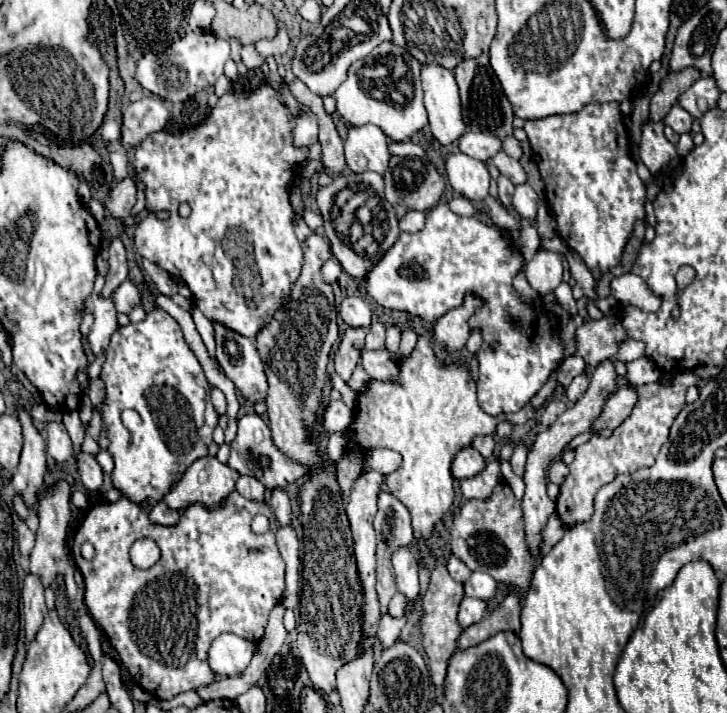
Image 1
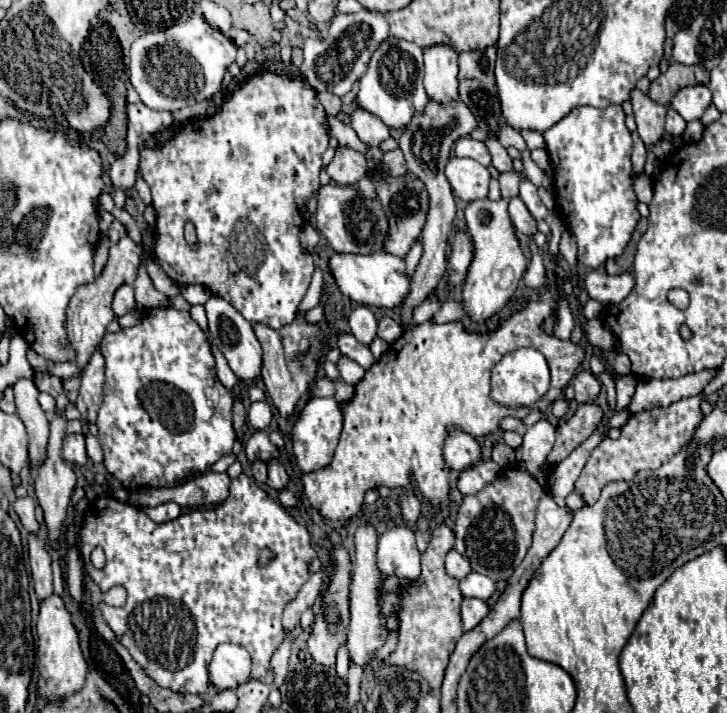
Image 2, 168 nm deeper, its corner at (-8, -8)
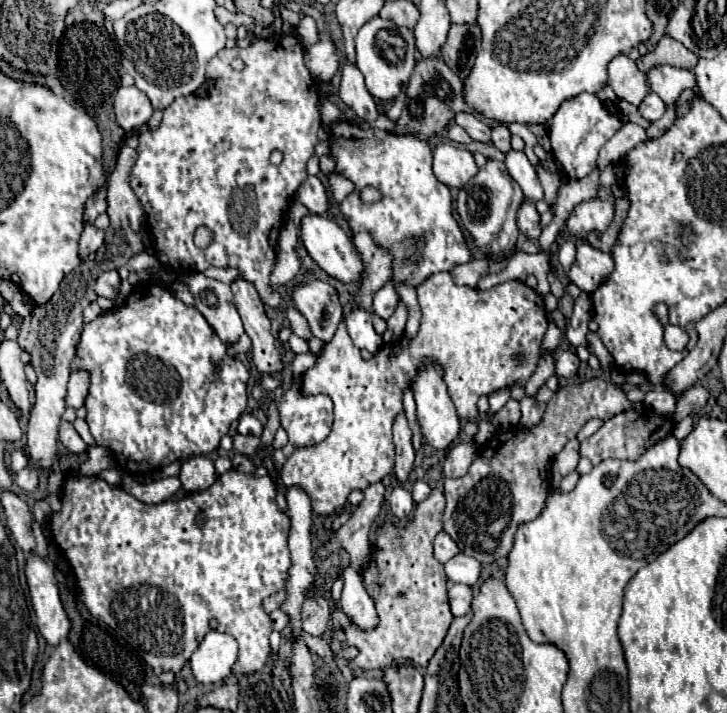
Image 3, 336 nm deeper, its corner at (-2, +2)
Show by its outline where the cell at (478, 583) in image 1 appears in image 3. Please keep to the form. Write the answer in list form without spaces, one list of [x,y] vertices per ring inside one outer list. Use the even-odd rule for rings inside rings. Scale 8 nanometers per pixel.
[[[466,554],[454,556],[454,560],[448,560],[444,564],[444,568],[446,568],[448,580],[456,582],[456,584],[474,586],[478,582],[478,576],[480,576],[480,564],[478,564],[478,560],[470,558]]]

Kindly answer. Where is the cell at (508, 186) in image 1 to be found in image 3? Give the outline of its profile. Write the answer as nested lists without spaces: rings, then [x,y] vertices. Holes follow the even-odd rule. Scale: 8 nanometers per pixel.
[[[522,202],[516,212],[516,222],[518,222],[518,228],[524,236],[528,236],[530,240],[538,240],[542,228],[540,228],[540,214],[536,212],[534,204]]]

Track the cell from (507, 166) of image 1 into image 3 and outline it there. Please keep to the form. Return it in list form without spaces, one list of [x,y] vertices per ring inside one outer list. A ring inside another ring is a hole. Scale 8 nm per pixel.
[[[466,112],[458,114],[458,116],[456,116],[456,124],[460,124],[460,126],[472,136],[472,140],[480,140],[480,142],[486,142],[486,144],[492,142],[492,138],[490,138],[490,128],[488,128],[484,122],[476,120],[472,114],[466,114]]]

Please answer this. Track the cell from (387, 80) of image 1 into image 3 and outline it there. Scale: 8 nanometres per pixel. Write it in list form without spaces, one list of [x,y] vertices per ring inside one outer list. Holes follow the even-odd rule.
[[[374,16],[356,34],[356,66],[364,74],[366,88],[376,100],[384,104],[394,102],[402,94],[402,90],[408,88],[410,76],[416,66],[414,34],[408,28],[398,28],[394,22]]]

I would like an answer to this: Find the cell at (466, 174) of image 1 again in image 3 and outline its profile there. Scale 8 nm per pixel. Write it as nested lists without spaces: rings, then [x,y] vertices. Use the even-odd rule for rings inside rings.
[[[438,144],[434,148],[432,168],[436,178],[450,188],[462,188],[470,178],[478,174],[474,156],[468,150],[456,148],[452,144]]]

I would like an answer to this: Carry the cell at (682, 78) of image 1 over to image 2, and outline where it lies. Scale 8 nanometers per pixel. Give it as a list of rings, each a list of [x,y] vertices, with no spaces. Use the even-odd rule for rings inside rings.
[[[672,62],[670,68],[660,74],[656,80],[650,82],[650,90],[648,90],[648,96],[652,100],[656,100],[658,104],[664,104],[668,106],[672,96],[684,88],[684,86],[694,86],[698,84],[696,78],[694,78],[694,66],[684,66],[680,62]]]

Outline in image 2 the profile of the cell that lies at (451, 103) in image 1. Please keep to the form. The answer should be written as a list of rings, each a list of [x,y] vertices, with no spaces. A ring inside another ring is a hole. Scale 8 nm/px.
[[[452,46],[424,48],[424,88],[436,102],[458,98],[458,54]]]

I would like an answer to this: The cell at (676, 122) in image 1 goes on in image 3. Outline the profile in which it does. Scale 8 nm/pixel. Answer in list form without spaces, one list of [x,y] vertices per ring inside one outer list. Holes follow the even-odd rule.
[[[650,94],[650,96],[646,96],[646,100],[640,104],[638,110],[640,110],[640,114],[642,114],[646,120],[656,122],[656,120],[660,120],[662,114],[666,112],[666,104],[660,100],[660,96]]]

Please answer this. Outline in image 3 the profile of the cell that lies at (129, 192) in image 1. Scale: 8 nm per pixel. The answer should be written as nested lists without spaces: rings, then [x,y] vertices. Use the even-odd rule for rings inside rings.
[[[86,224],[82,236],[80,236],[80,252],[82,258],[86,258],[90,252],[96,252],[104,242],[104,230],[96,228],[94,224]]]

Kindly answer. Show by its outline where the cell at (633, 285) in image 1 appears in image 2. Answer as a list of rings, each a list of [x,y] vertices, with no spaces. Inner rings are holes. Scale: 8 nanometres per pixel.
[[[592,270],[586,274],[586,292],[592,300],[598,300],[604,306],[620,304],[634,288],[634,278],[630,272],[610,276],[600,270]]]

